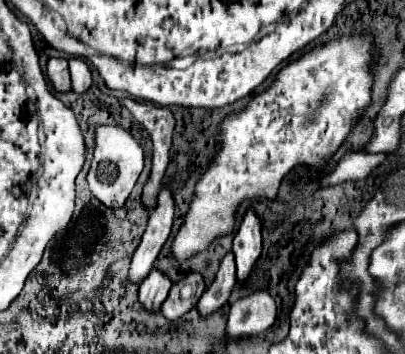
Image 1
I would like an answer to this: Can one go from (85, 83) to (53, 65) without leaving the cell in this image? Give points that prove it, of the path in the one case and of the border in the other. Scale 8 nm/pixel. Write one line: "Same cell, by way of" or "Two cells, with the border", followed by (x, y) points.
Two cells, with the border (68, 60), (68, 66), (71, 74), (72, 90)

